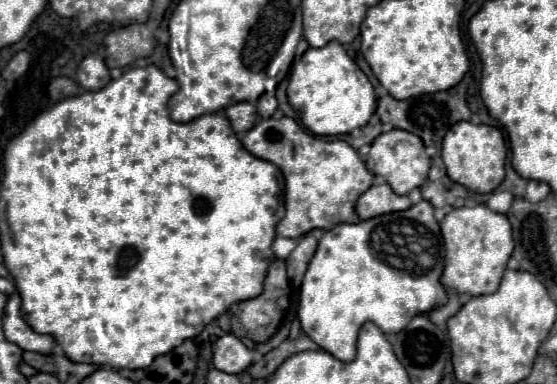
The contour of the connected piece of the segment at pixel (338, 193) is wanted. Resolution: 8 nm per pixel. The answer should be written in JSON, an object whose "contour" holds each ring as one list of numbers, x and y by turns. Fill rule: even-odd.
{"contour":[[287,116,279,118,279,120,275,120,275,118,259,120,249,132,245,132,241,136,241,142,253,156,269,160,283,170,283,176,285,176,285,218,277,224,279,236,299,238,315,228,331,230,343,222,347,222,347,224,359,222,359,216,355,212,355,202,367,188,371,188,375,176,367,170,367,166,361,160,361,156,357,154,357,150,351,148,347,142,321,140,315,134,307,132,303,126,299,126,293,118,287,118]]}

